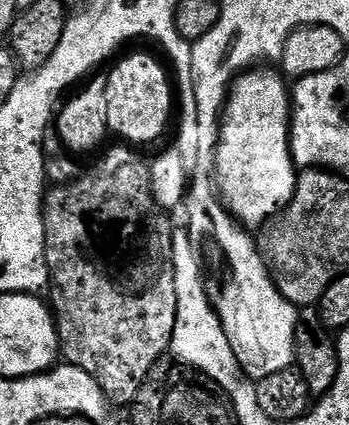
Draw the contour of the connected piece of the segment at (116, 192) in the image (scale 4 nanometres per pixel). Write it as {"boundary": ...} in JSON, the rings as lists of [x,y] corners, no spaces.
{"boundary":[[[135,161],[132,165],[123,165],[112,173],[103,173],[100,177],[80,176],[66,185],[55,185],[43,198],[43,223],[45,225],[45,247],[47,248],[47,275],[49,278],[49,308],[55,318],[55,330],[59,332],[59,352],[62,360],[69,365],[81,367],[101,387],[108,402],[112,406],[130,406],[134,402],[137,391],[141,391],[141,383],[153,371],[158,361],[168,356],[171,348],[171,337],[175,333],[177,323],[177,287],[175,286],[175,268],[173,267],[173,239],[175,233],[171,229],[171,221],[166,212],[155,202],[151,190],[151,171],[146,164]]]}

